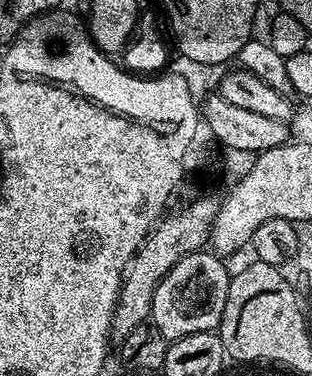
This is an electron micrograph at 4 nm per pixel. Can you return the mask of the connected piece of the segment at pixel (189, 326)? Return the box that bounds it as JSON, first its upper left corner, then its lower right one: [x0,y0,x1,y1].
[151,251,229,343]

